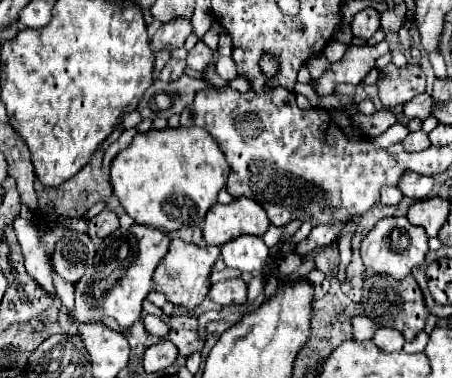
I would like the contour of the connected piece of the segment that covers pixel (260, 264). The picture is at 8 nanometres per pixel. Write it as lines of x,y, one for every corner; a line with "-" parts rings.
241,235
221,247
221,257
225,267
257,275
269,261
269,247
263,243
261,237

